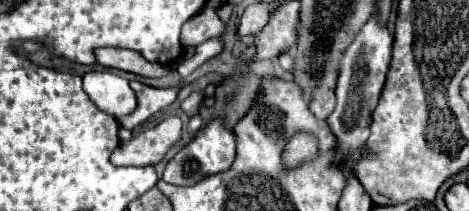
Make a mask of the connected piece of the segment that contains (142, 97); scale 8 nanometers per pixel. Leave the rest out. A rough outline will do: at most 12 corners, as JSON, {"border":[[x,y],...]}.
{"border":[[131,81],[139,105],[119,119],[133,130],[159,109],[171,105],[179,89],[155,89]]}

